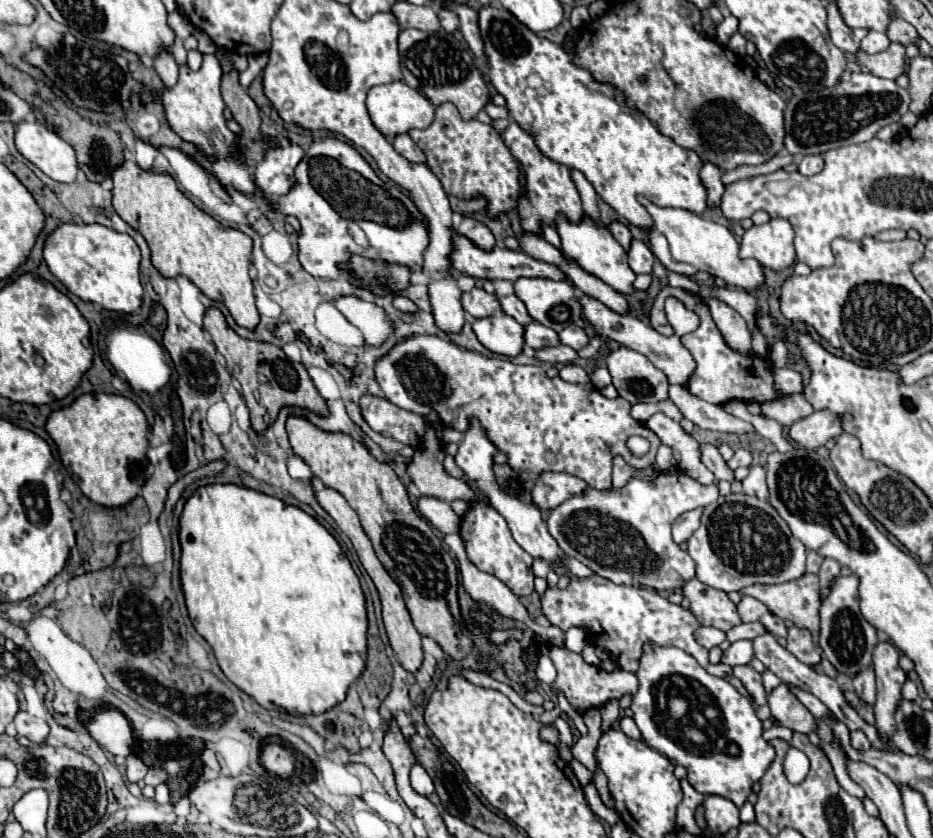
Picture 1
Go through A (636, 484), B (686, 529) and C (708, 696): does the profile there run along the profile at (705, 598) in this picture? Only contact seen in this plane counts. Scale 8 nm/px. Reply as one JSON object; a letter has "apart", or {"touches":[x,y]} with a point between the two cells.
{"A":{"touches":[685,581]},"B":"apart","C":"apart"}

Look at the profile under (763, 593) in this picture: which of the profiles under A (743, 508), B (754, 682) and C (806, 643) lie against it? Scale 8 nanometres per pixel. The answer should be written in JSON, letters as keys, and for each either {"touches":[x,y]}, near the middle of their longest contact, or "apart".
{"A":{"touches":[772,583]},"B":"apart","C":{"touches":[808,630]}}

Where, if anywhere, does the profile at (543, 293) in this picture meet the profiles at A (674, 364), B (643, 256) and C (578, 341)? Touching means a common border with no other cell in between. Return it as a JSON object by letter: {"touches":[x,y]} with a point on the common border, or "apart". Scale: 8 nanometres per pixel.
{"A":{"touches":[580,305]},"B":"apart","C":{"touches":[566,327]}}

